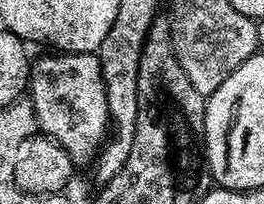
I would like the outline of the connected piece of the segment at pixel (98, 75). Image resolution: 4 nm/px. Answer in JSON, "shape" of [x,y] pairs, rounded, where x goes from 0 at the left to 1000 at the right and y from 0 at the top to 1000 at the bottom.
{"shape":[[[174,260],[163,289],[133,284],[114,338],[114,402],[106,412],[106,495],[129,520],[129,569],[144,578],[140,637],[163,662],[197,672],[258,755],[280,775],[284,804],[311,809],[322,779],[352,784],[367,765],[383,716],[409,676],[409,627],[417,623],[417,559],[409,554],[409,495],[402,490],[402,441],[386,412],[386,304],[371,294],[356,260]]]}

